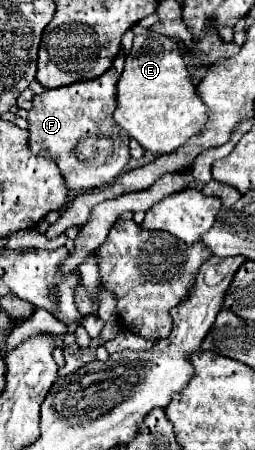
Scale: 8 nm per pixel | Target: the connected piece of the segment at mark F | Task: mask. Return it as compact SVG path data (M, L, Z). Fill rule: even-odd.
M120 53L104 77L82 81L80 85L66 85L64 89L46 89L42 95L34 95L32 99L34 105L28 111L30 145L34 151L48 151L48 155L54 157L68 189L72 191L88 191L110 183L130 161L130 137L128 133L124 135L114 121L116 83L122 69L124 55Z

